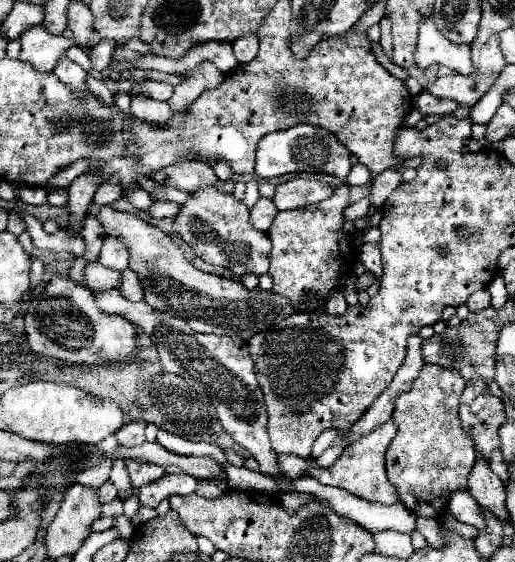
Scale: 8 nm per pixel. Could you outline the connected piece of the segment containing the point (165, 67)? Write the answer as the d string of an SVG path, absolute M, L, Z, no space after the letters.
M205 42L191 48L181 60L169 60L163 56L141 56L135 60L135 68L151 68L167 74L185 74L199 66L201 62L213 62L223 74L235 70L235 54L227 42Z

